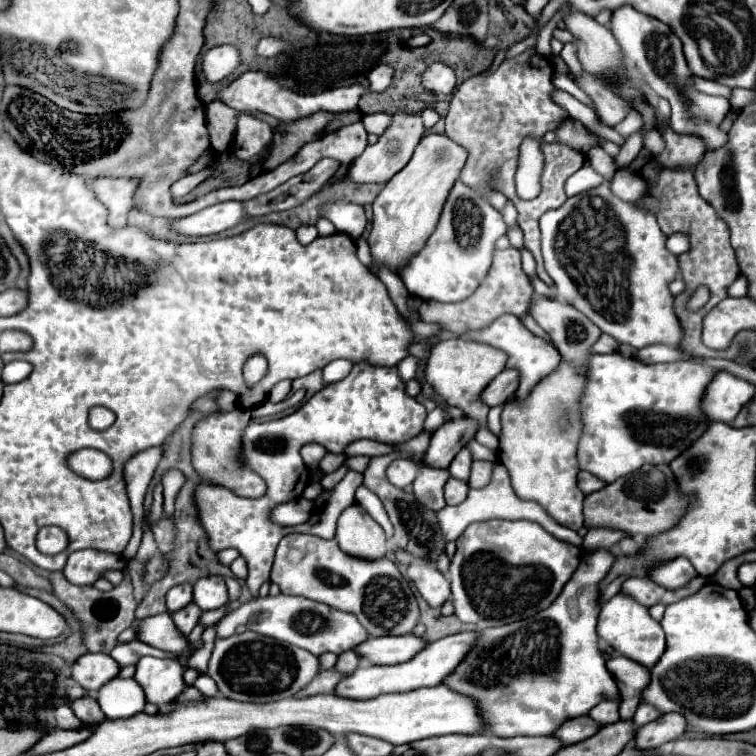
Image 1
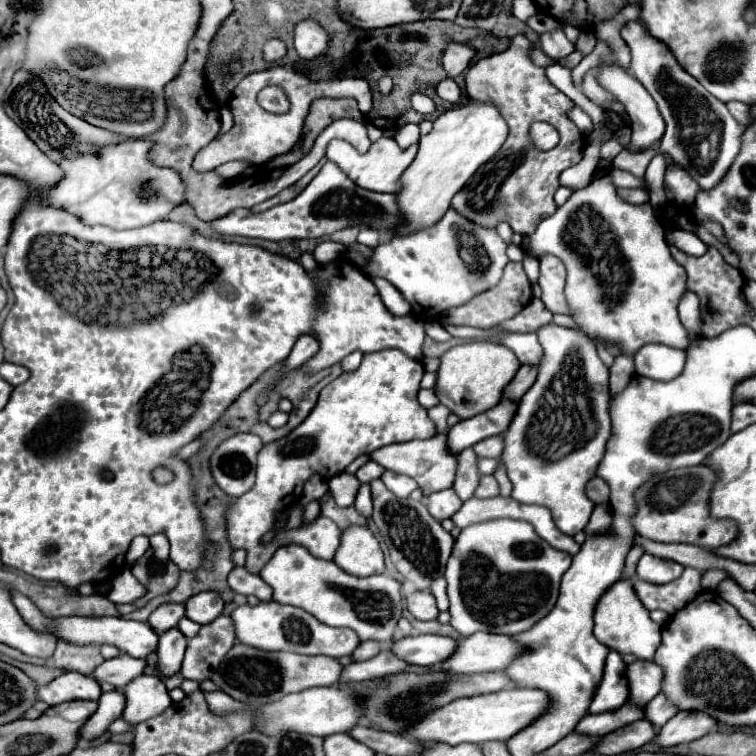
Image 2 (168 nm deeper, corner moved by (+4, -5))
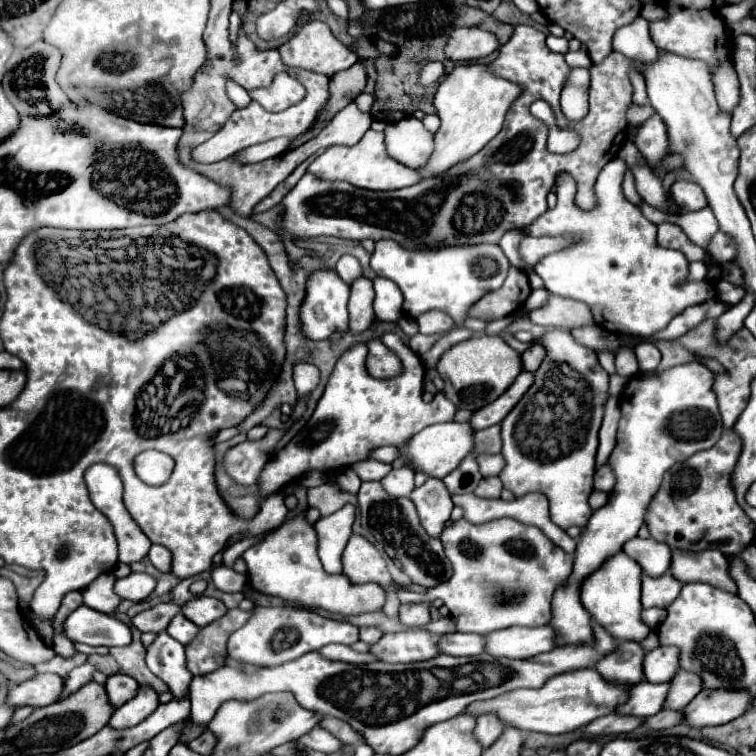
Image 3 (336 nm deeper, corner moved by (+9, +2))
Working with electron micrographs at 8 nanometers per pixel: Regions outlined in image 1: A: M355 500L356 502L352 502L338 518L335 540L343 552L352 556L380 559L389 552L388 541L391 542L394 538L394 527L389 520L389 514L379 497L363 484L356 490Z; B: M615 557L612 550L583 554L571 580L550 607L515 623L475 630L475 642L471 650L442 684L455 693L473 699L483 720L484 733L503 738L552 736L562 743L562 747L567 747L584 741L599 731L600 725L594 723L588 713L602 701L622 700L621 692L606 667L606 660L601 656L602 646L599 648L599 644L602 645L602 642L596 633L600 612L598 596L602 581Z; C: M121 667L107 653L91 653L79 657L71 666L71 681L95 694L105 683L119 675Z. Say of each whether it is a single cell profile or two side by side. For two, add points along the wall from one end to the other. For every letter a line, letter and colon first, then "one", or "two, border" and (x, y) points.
A: two, border (356, 501), (382, 528), (387, 541)
B: two, border (587, 715), (568, 718), (552, 735)
C: one

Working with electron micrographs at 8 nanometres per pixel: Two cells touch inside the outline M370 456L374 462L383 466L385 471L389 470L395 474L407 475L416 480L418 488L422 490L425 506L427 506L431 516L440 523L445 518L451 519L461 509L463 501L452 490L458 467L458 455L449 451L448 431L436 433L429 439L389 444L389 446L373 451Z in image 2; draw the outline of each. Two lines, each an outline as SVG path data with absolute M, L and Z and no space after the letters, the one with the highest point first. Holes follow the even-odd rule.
M448 431L436 433L435 436L429 439L389 444L389 446L373 451L370 456L374 462L383 466L385 471L389 470L395 472L395 474L407 475L416 480L418 488L422 490L423 498L433 492L452 488L458 467L458 455L449 451Z
M452 488L433 492L429 496L424 497L423 501L431 516L440 523L445 518L451 519L461 509L463 504L463 501L459 499L459 496Z

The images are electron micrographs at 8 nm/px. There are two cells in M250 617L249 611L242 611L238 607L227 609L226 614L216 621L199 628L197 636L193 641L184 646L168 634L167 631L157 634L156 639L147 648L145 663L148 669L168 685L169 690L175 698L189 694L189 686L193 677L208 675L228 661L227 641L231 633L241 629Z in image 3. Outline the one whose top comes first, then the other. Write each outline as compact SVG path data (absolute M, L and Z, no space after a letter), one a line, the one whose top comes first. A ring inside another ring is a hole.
M238 607L227 609L216 621L199 628L197 636L185 646L185 660L193 677L208 675L228 661L227 641L231 633L241 629L250 617Z
M157 634L147 648L145 663L148 669L168 685L175 698L189 694L193 675L186 666L185 646L168 634Z

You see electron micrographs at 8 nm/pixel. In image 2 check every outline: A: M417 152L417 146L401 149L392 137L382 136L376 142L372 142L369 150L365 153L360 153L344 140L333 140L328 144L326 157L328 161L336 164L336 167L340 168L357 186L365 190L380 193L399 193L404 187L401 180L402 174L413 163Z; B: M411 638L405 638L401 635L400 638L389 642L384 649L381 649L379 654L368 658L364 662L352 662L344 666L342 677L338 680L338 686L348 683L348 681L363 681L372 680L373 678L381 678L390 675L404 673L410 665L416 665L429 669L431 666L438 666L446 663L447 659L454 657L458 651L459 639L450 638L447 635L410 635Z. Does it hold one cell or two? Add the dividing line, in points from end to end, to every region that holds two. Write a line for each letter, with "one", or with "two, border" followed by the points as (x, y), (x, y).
A: one
B: two, border (388, 645), (396, 655), (405, 660), (409, 665)

